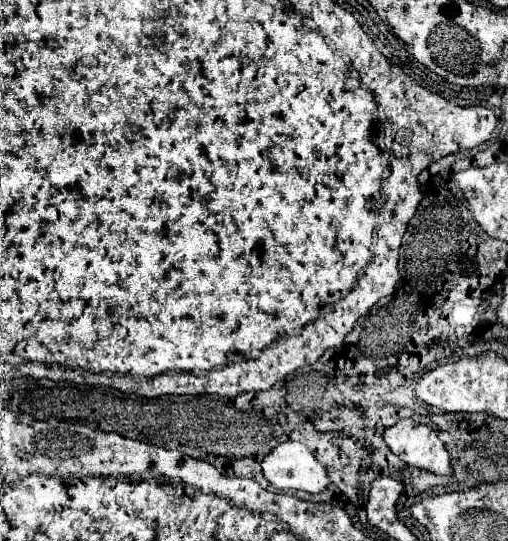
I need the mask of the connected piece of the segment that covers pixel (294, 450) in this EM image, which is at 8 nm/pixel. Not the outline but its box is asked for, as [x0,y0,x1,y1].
[263,441,331,493]

